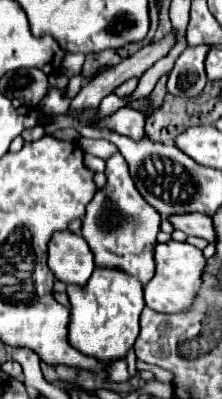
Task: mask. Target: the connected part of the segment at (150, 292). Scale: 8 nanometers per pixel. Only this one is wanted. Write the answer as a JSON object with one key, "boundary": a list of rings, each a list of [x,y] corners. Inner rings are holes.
{"boundary":[[[170,240],[166,244],[156,246],[154,260],[156,260],[156,274],[144,286],[146,306],[150,306],[152,310],[162,312],[162,314],[174,314],[174,312],[184,310],[192,302],[192,298],[200,286],[200,280],[202,280],[202,272],[204,272],[204,264],[206,264],[202,250],[198,250],[186,242]]]}

